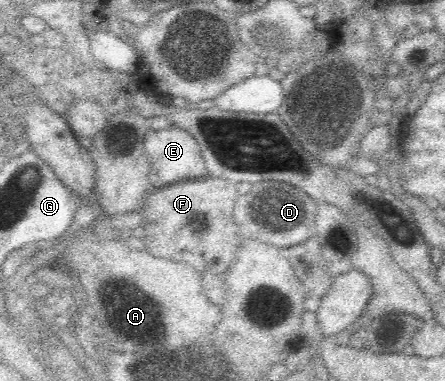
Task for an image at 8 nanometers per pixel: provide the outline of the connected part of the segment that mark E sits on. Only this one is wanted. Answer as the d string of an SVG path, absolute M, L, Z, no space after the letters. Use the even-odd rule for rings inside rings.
M168 127L162 131L150 129L145 135L144 150L148 153L148 159L152 165L150 181L154 187L164 187L182 179L196 179L204 175L204 159L198 153L200 151L198 141L180 127Z

